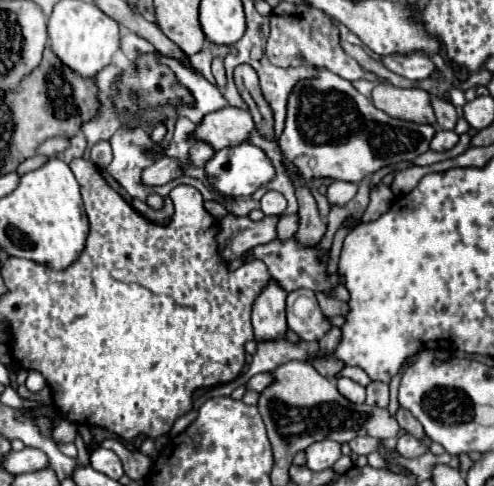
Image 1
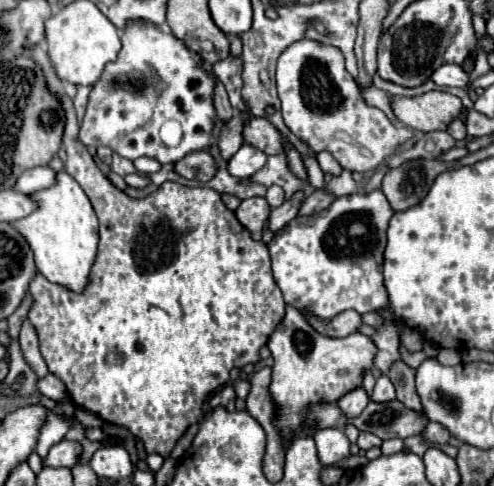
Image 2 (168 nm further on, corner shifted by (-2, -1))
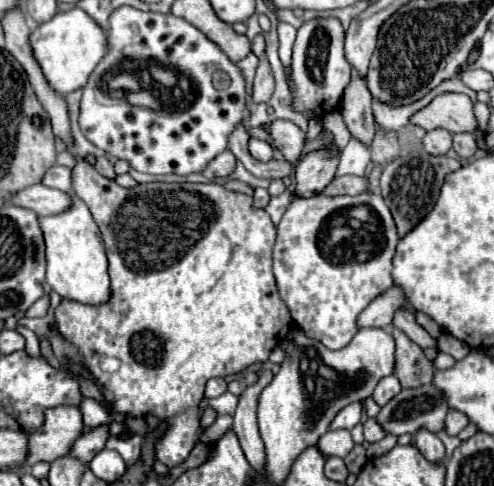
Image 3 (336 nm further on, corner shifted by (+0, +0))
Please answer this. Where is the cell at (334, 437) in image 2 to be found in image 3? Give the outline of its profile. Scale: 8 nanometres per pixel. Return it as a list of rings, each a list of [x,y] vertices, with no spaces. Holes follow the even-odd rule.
[[[339,429],[339,431],[327,431],[325,437],[321,437],[319,441],[319,451],[323,455],[337,455],[337,457],[345,457],[351,449],[353,449],[353,439],[351,439],[351,433],[345,431],[345,429]]]

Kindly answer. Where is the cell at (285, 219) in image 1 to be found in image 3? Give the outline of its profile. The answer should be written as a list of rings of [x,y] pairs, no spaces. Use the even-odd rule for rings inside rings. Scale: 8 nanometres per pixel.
[[[345,175],[345,177],[335,177],[327,187],[325,195],[361,195],[369,191],[369,179],[367,177],[357,177],[357,175]]]

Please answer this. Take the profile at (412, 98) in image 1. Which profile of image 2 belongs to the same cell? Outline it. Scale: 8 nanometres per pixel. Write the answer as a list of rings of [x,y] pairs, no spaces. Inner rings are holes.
[[[425,92],[421,96],[391,96],[391,108],[395,118],[417,130],[433,132],[445,130],[451,118],[457,118],[463,104],[457,96],[447,92]]]

